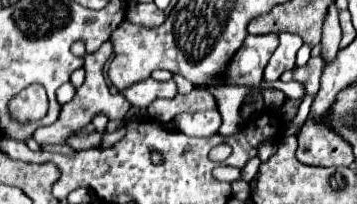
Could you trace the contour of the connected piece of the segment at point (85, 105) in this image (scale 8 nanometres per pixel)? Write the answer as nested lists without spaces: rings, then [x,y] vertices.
[[[105,41],[95,53],[85,55],[85,65],[83,65],[85,71],[87,71],[85,83],[77,89],[75,97],[73,97],[69,103],[63,105],[61,115],[59,115],[59,119],[57,119],[53,125],[39,127],[39,129],[35,131],[35,141],[37,141],[37,143],[41,143],[41,145],[67,143],[67,139],[69,139],[71,135],[75,135],[75,133],[79,133],[83,127],[87,127],[87,125],[93,121],[93,117],[97,117],[97,115],[105,115],[105,117],[109,117],[109,119],[123,119],[123,117],[125,117],[125,113],[129,111],[131,103],[127,103],[127,99],[125,99],[121,93],[115,93],[115,95],[113,95],[113,93],[109,91],[107,83],[105,83],[105,77],[103,77],[103,65],[105,65],[105,61],[109,59],[109,55],[111,55],[111,43],[109,43],[109,41]]]

